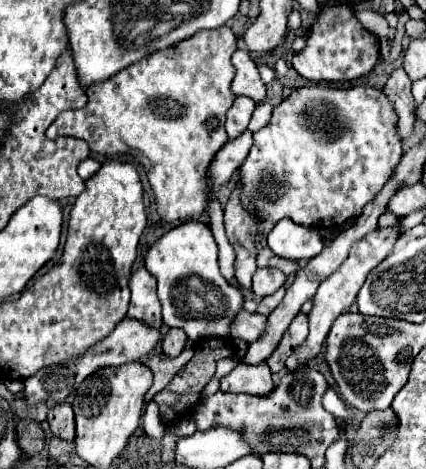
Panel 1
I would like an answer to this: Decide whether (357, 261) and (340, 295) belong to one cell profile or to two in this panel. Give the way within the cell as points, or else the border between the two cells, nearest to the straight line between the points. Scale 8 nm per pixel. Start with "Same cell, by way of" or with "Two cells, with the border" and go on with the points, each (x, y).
Same cell, by way of (352, 279)

